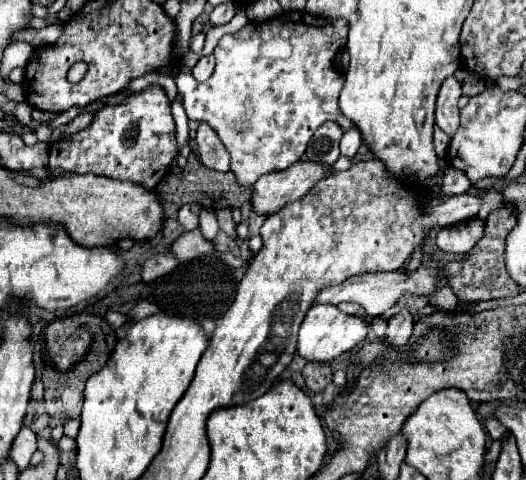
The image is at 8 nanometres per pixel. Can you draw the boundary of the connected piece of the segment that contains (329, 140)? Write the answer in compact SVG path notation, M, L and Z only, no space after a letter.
M327 121L323 123L315 135L313 141L309 145L309 149L305 151L309 161L317 161L317 163L335 163L339 159L339 141L341 141L343 129L339 123L335 121Z

